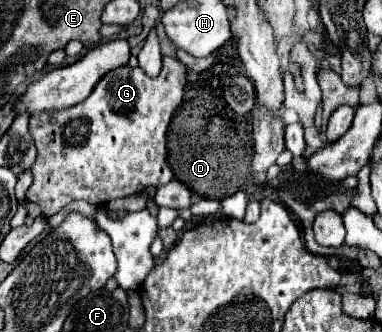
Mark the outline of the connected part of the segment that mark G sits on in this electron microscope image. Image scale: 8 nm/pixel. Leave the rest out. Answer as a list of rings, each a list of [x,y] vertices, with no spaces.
[[[163,57],[163,67],[157,77],[149,77],[141,67],[123,65],[109,71],[79,105],[65,109],[63,113],[51,113],[51,117],[31,117],[29,133],[37,147],[37,159],[31,167],[33,183],[27,191],[27,201],[39,205],[45,217],[53,217],[71,201],[83,199],[93,205],[105,205],[111,199],[137,195],[151,185],[167,185],[173,179],[167,165],[167,131],[173,113],[183,101],[185,83],[187,67],[175,57]]]

